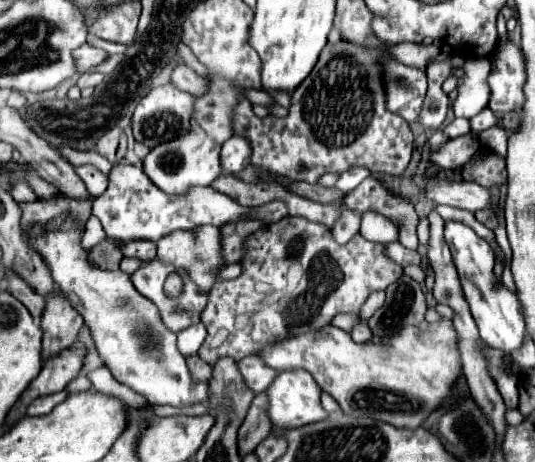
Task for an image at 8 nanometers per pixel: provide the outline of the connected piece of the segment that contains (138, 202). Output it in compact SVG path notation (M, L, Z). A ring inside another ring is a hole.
M114 165L108 189L96 197L92 205L92 215L100 219L106 235L122 241L158 241L176 229L194 229L196 225L206 223L220 227L224 223L238 221L244 213L252 213L254 219L262 219L264 223L276 223L288 215L288 209L284 201L270 201L260 207L242 207L212 187L196 187L182 197L170 197L162 193L140 167L134 165Z

